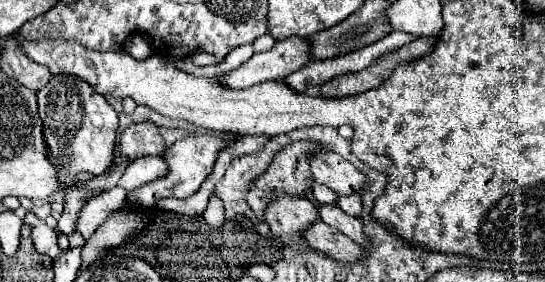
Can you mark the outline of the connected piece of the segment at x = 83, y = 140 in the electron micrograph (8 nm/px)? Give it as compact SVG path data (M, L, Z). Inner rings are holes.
M53 76L49 84L37 92L37 104L45 126L45 148L49 152L49 160L57 164L61 180L73 180L77 172L99 176L113 164L119 116L87 82L75 76Z

